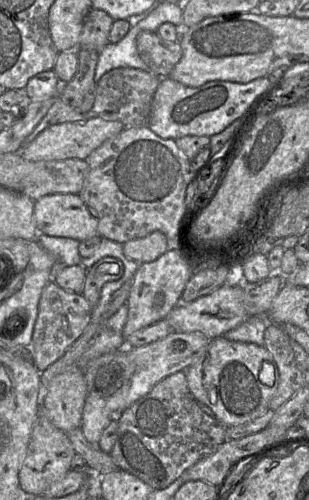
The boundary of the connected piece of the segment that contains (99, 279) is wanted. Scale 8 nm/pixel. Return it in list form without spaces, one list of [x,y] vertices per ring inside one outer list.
[[[104,257],[86,270],[82,295],[94,308],[99,301],[102,286],[108,281],[118,280],[123,273],[123,266],[116,258]]]

